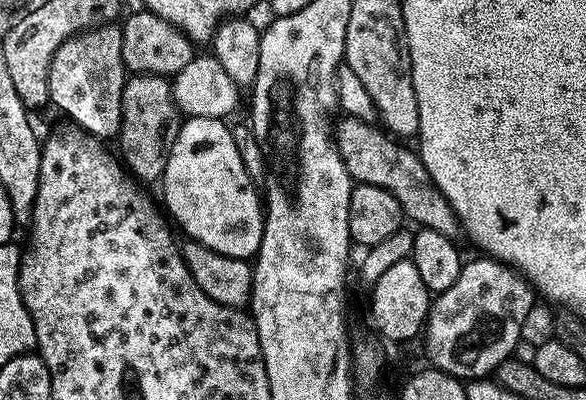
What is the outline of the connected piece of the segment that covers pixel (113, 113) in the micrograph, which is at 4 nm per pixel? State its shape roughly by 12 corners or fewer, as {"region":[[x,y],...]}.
{"region":[[121,24],[68,38],[48,71],[49,104],[117,138],[128,70]]}

